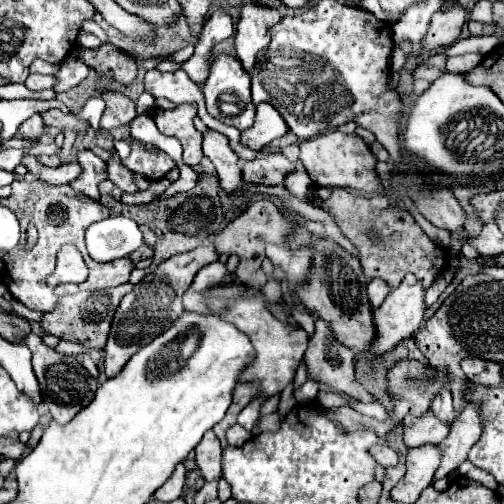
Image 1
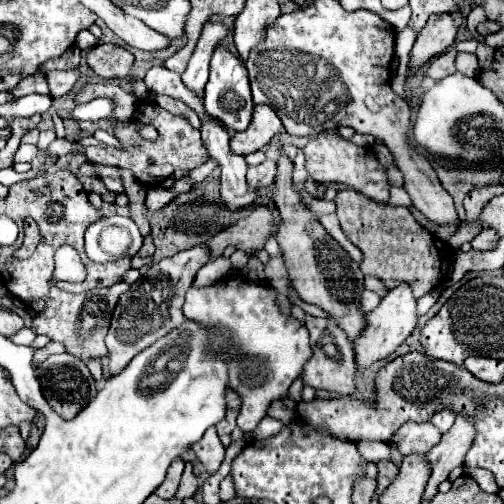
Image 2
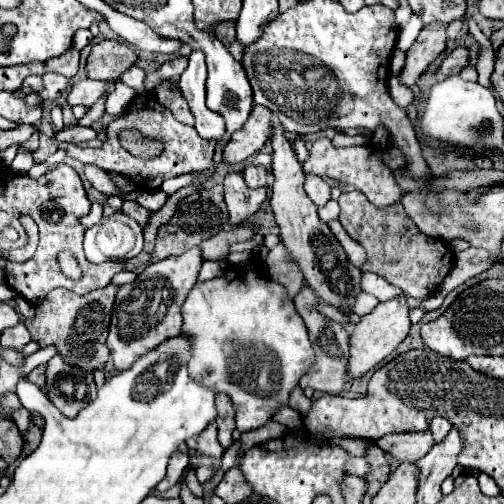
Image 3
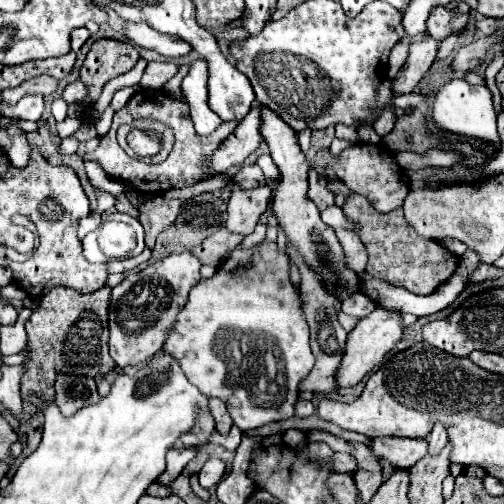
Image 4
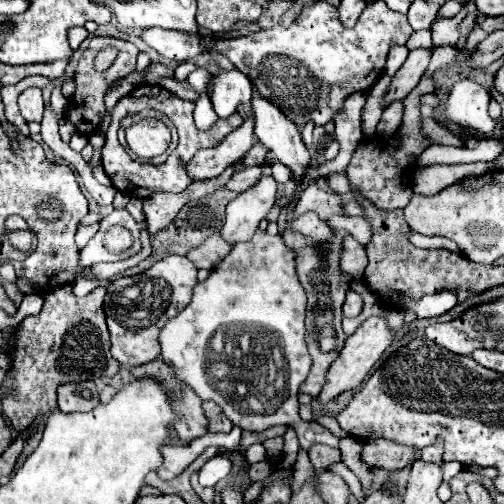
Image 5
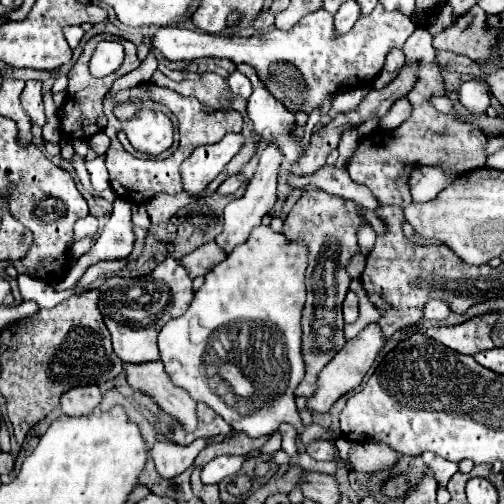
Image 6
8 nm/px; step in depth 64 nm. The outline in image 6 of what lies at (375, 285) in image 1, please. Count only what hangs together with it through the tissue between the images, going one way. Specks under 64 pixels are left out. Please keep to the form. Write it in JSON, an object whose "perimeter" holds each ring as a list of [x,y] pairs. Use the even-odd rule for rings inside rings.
{"perimeter":[[[352,290],[346,294],[342,310],[344,310],[344,320],[346,322],[356,322],[356,318],[358,318],[358,296]]]}

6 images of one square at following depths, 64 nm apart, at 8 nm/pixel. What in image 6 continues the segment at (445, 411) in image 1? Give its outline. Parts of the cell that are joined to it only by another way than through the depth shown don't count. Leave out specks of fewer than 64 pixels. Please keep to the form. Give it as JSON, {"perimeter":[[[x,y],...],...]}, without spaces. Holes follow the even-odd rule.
{"perimeter":[[[424,452],[424,454],[422,454],[422,460],[424,460],[424,464],[426,464],[428,468],[432,468],[434,478],[436,478],[436,482],[438,482],[440,488],[444,488],[444,486],[448,484],[448,480],[452,478],[452,474],[458,470],[458,463],[448,462],[448,460],[432,454],[432,452],[430,452],[430,454]]]}

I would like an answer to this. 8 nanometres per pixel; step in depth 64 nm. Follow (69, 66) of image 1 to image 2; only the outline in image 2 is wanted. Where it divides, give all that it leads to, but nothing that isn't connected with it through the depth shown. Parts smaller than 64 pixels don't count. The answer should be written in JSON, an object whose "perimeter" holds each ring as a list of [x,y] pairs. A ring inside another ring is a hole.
{"perimeter":[[[48,72],[48,88],[50,88],[50,96],[58,98],[64,96],[66,92],[72,90],[74,82],[78,80],[78,72]]]}

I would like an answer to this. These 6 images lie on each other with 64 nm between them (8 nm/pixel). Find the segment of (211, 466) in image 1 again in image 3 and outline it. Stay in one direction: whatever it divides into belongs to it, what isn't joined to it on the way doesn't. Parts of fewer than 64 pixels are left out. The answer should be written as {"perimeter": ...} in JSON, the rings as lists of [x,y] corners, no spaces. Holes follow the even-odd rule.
{"perimeter":[[[210,422],[210,424],[202,430],[202,434],[198,434],[198,436],[186,440],[186,444],[188,444],[188,448],[192,448],[192,450],[200,450],[206,458],[210,458],[212,464],[218,464],[220,458],[222,458],[222,452],[224,452],[224,448],[220,446],[220,442],[218,442],[218,438],[216,438],[216,422]]]}

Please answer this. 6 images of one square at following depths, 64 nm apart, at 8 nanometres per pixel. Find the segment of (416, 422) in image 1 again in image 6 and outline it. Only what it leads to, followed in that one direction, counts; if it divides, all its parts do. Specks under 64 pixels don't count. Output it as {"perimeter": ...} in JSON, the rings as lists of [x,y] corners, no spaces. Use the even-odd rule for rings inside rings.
{"perimeter":[[[352,444],[348,462],[354,472],[374,472],[394,466],[402,456],[386,444]]]}

